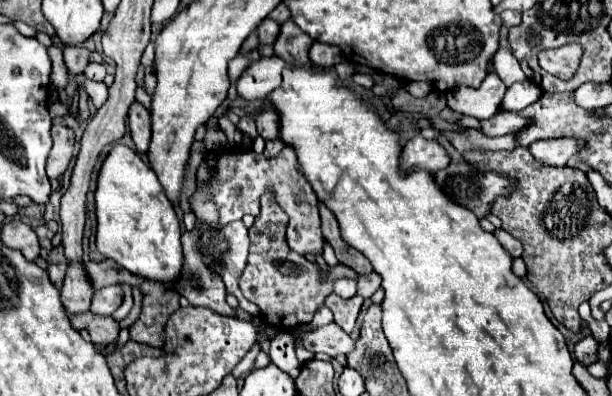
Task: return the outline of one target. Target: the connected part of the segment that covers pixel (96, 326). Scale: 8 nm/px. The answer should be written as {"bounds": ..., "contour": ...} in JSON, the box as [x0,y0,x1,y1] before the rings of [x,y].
{"bounds":[68,312,118,344],"contour":[[[82,312],[82,314],[68,314],[70,324],[80,332],[80,330],[88,330],[88,334],[92,336],[92,342],[108,342],[112,344],[118,336],[118,322],[114,322],[110,316],[96,316],[92,312]]]}

